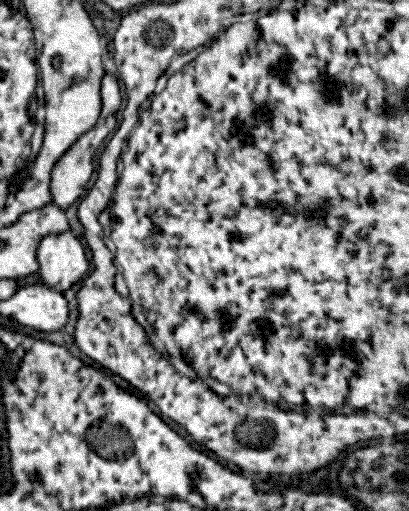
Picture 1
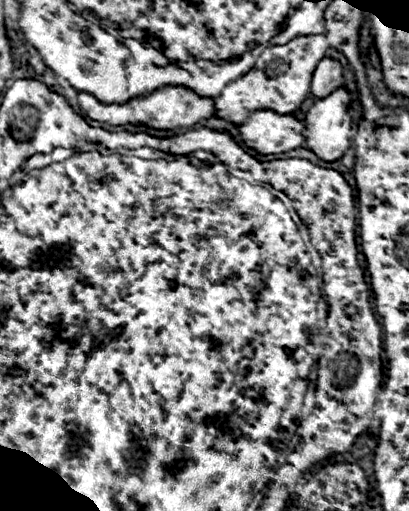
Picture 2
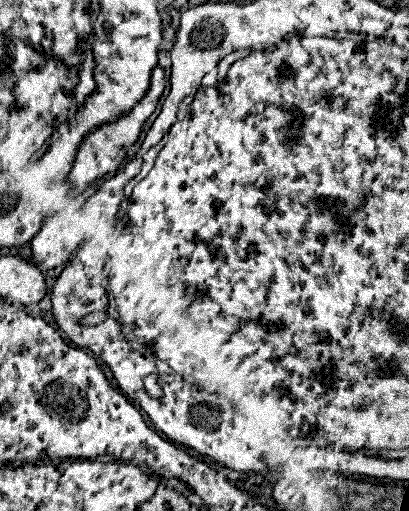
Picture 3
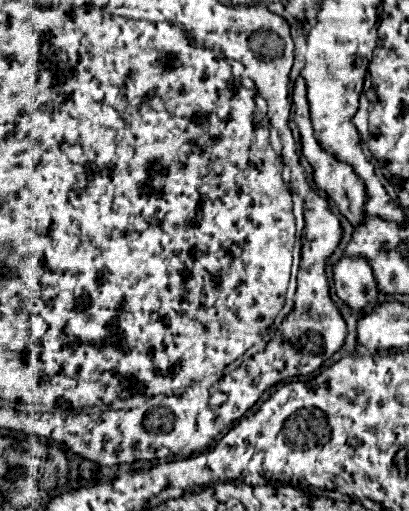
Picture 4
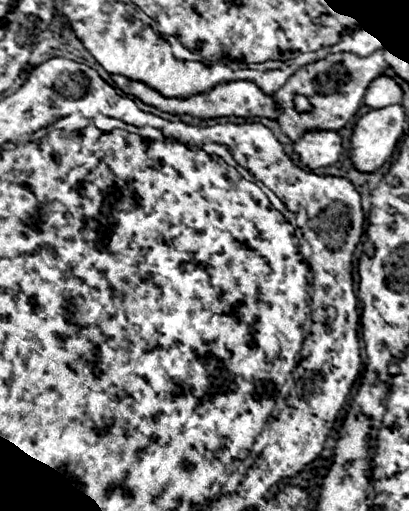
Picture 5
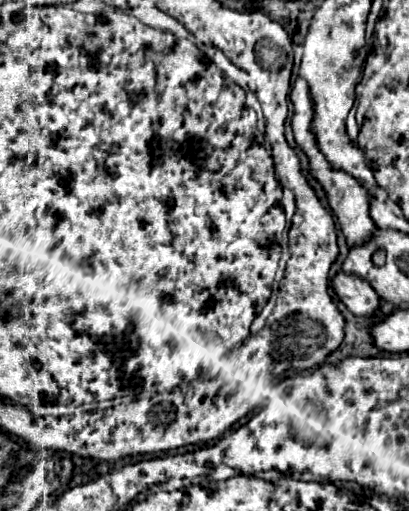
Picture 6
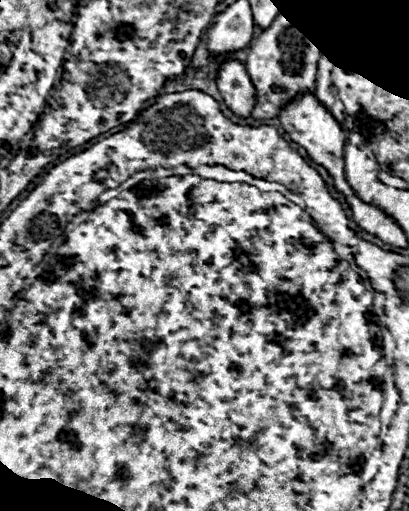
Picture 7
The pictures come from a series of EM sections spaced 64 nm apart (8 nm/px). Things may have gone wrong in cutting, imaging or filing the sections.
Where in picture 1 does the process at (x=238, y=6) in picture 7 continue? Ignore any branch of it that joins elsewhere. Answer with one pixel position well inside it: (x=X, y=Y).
(x=37, y=307)

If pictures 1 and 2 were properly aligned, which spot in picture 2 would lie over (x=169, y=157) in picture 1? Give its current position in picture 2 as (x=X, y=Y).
(x=120, y=197)

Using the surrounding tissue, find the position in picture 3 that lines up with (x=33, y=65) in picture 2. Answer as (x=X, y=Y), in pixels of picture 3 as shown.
(x=168, y=13)

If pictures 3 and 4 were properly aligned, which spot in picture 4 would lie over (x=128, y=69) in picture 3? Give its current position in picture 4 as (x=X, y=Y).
(x=327, y=91)

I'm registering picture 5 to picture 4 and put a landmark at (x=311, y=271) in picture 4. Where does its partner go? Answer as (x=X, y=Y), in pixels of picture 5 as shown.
(x=277, y=176)

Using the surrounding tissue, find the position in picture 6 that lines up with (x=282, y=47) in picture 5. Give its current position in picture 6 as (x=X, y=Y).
(x=408, y=201)

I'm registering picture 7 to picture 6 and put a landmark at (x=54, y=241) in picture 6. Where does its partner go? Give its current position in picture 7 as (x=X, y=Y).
(x=150, y=384)

